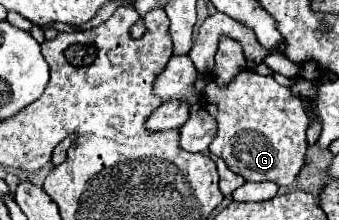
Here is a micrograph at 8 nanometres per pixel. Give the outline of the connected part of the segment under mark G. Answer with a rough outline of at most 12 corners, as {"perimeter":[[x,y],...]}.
{"perimeter":[[244,69],[202,107],[210,153],[246,181],[294,183],[304,101]]}

